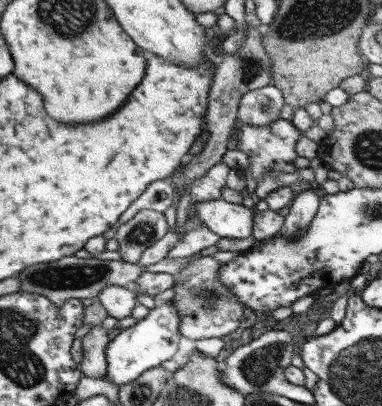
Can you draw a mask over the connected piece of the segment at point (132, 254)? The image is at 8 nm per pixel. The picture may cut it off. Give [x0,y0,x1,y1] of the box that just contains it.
[111,209,168,264]

